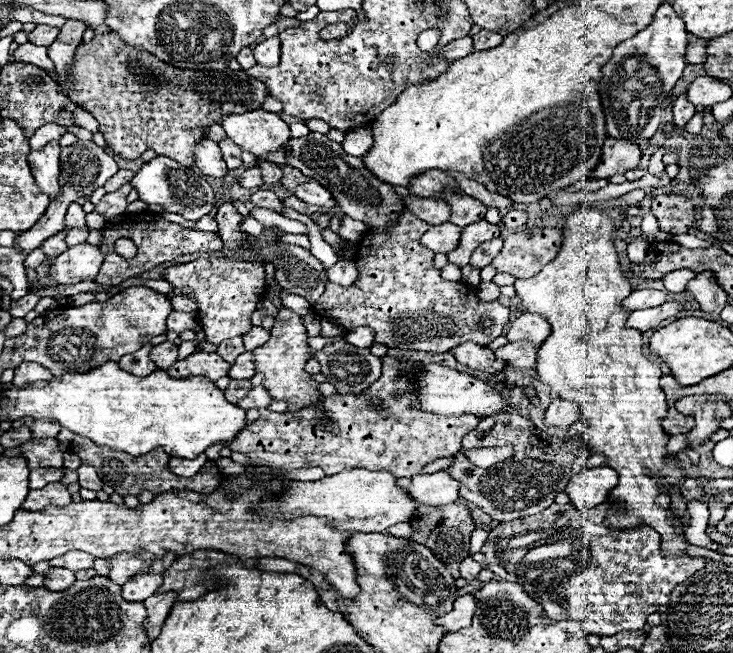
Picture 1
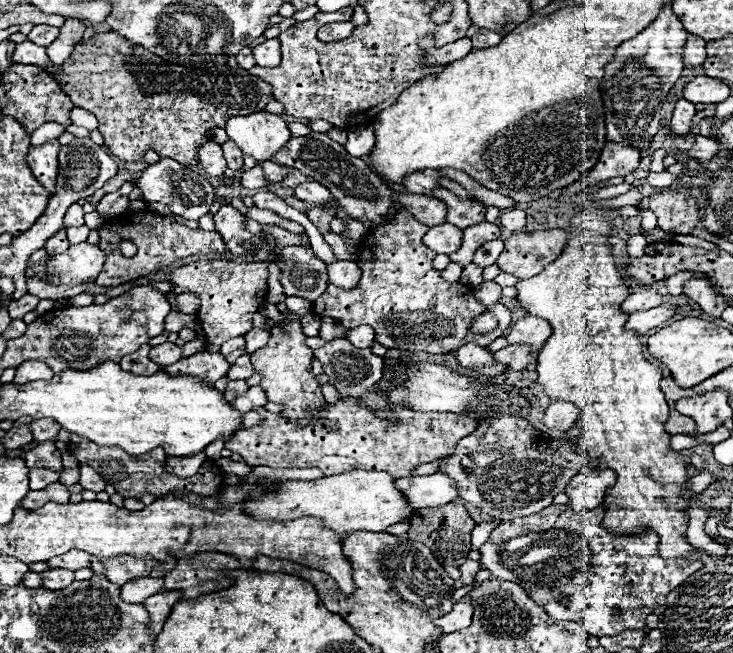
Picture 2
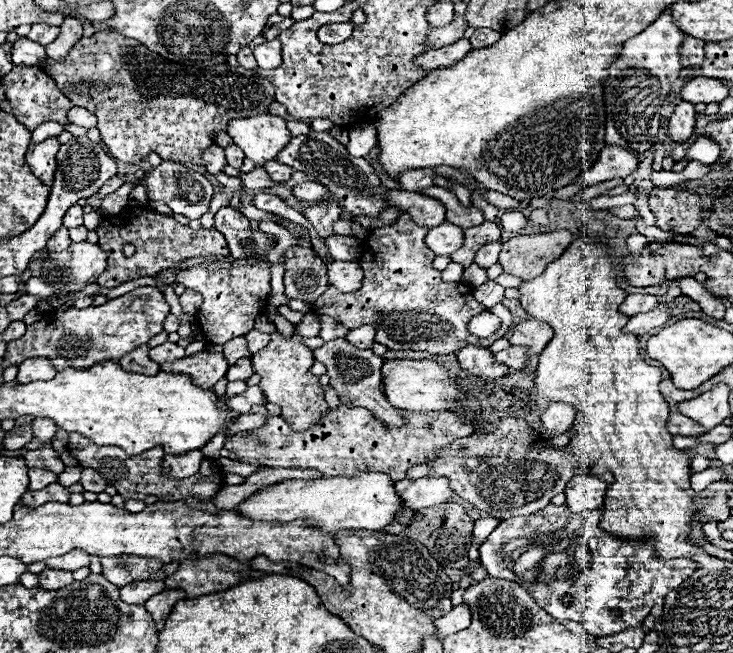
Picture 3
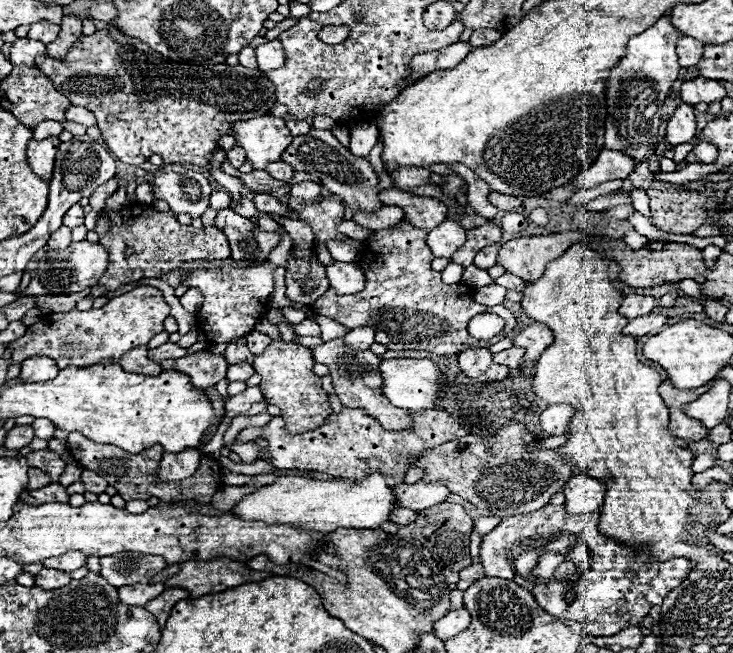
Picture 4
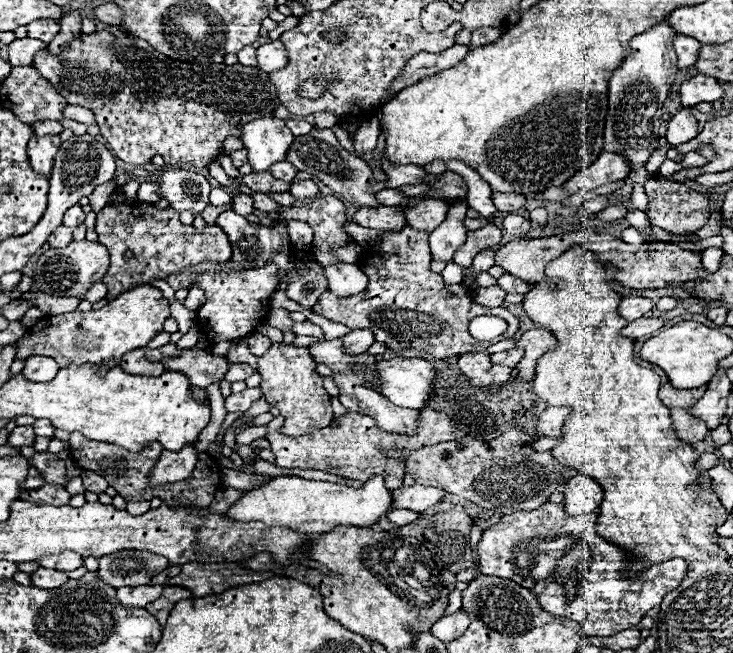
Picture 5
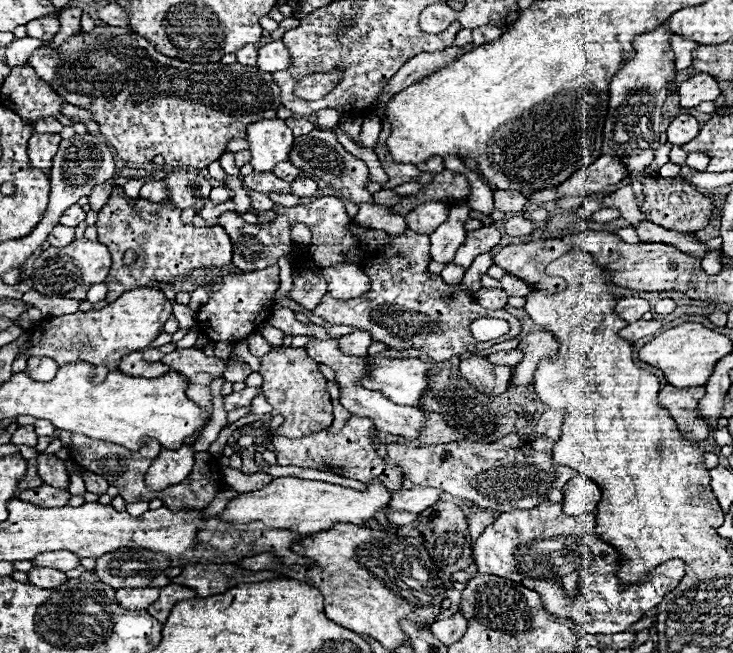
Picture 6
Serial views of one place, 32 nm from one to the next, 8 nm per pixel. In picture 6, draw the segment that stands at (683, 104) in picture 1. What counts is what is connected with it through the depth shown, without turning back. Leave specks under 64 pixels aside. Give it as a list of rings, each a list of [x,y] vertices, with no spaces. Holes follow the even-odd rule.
[[[680,114],[672,120],[672,124],[666,130],[668,142],[672,142],[674,146],[682,146],[682,144],[690,142],[692,138],[696,138],[698,130],[700,130],[700,124],[696,122],[696,118],[692,118],[688,114]]]

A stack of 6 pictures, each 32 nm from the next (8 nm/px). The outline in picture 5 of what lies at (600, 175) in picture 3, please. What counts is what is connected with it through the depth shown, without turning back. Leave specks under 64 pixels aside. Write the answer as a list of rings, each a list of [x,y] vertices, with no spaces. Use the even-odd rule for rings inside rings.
[[[602,152],[592,166],[588,166],[586,170],[570,178],[566,184],[562,184],[562,190],[566,194],[578,194],[582,190],[596,190],[604,184],[624,180],[628,174],[630,174],[630,164],[626,162],[626,158],[622,158],[620,154]]]

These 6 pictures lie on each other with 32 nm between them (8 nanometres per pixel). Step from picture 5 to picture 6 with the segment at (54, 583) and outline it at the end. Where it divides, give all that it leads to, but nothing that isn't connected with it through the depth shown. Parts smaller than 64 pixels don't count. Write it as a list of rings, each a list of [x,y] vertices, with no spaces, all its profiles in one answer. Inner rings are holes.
[[[32,568],[28,572],[28,580],[32,586],[48,590],[48,588],[56,588],[62,582],[66,582],[66,574],[54,568]]]

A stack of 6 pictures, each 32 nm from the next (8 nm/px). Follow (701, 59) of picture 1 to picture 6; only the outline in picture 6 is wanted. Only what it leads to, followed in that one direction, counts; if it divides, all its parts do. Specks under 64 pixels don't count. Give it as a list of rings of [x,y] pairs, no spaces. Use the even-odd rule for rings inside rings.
[[[674,36],[674,38],[670,38],[670,46],[672,46],[672,50],[674,50],[674,56],[676,56],[676,70],[680,72],[680,70],[684,70],[684,68],[688,68],[690,66],[690,62],[692,62],[692,50],[698,46],[696,42],[690,42],[690,40],[686,40],[686,38],[678,38],[678,36]]]

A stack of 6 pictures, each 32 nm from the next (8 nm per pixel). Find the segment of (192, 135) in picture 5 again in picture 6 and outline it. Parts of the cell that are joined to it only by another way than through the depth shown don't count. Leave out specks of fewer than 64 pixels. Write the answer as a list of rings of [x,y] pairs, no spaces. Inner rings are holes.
[[[114,26],[94,28],[90,34],[80,30],[60,44],[60,52],[56,52],[50,42],[44,42],[34,50],[28,66],[32,66],[38,78],[48,82],[66,102],[88,110],[118,156],[136,164],[150,162],[154,156],[162,154],[166,164],[174,168],[208,168],[226,152],[228,140],[246,138],[248,124],[276,118],[280,108],[278,86],[272,82],[272,76],[258,66],[244,66],[238,62],[226,66],[218,62],[182,62],[156,52],[146,38]]]

